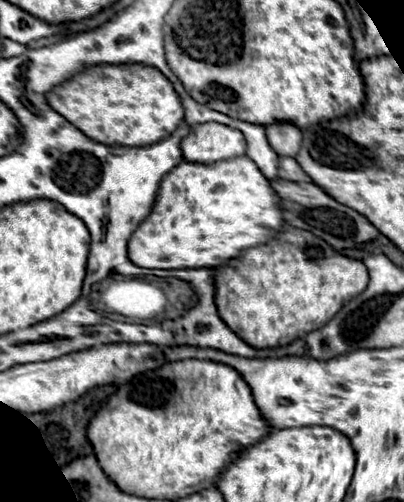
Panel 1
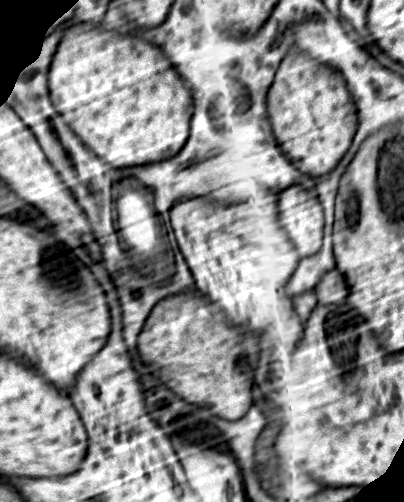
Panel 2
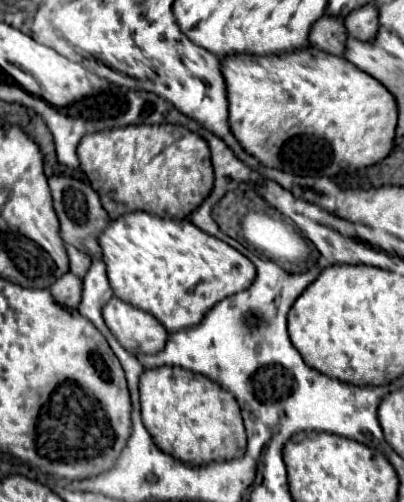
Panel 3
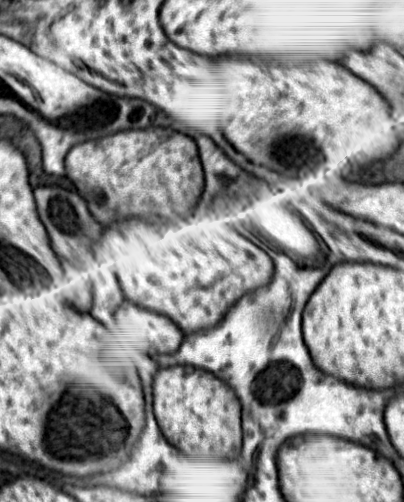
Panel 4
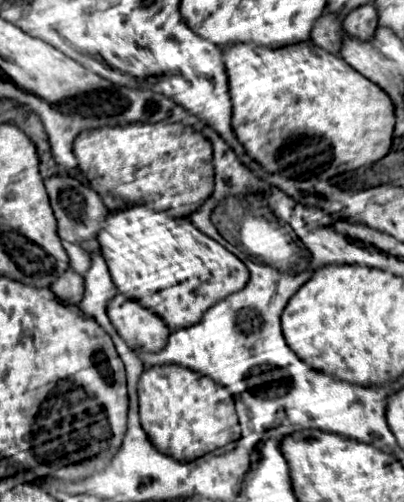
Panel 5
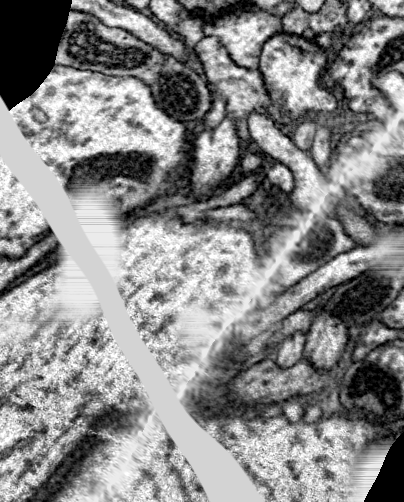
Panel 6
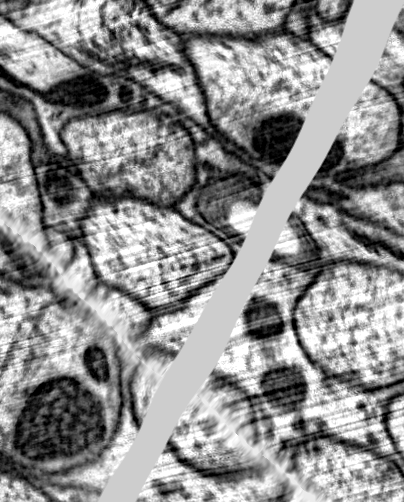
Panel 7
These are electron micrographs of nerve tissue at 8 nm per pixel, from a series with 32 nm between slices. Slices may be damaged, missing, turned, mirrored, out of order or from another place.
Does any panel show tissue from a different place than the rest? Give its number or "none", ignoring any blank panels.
6

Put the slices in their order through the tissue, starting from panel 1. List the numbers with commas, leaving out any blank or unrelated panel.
1, 2, 4, 3, 5, 7

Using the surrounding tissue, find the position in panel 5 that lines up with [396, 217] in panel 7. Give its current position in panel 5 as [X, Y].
[389, 218]

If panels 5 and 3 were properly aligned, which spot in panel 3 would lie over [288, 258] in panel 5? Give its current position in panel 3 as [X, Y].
[294, 253]

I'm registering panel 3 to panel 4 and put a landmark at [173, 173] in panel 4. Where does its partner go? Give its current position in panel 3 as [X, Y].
[182, 174]

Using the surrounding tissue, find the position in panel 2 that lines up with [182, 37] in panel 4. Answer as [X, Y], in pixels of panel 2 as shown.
[77, 436]

